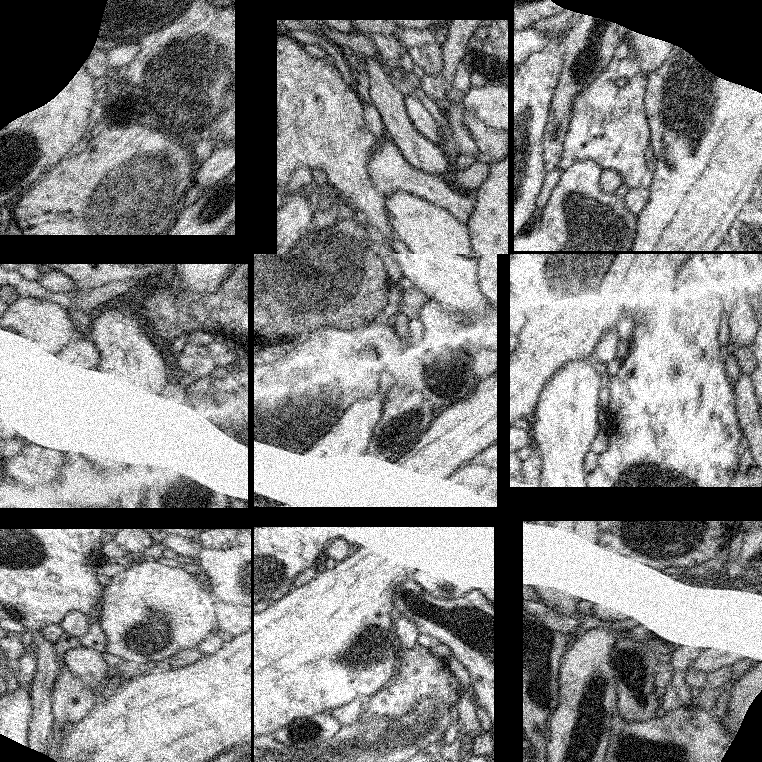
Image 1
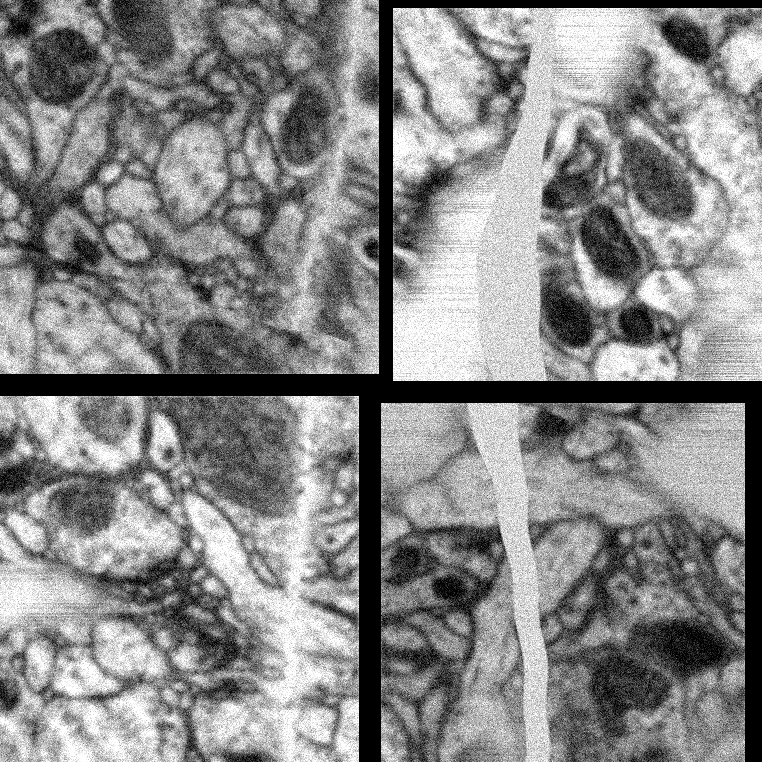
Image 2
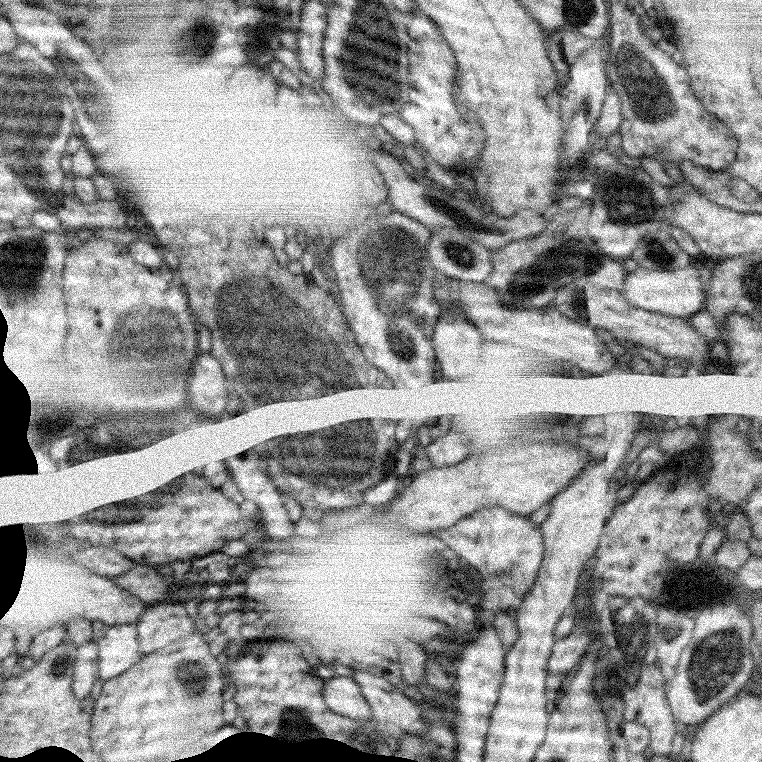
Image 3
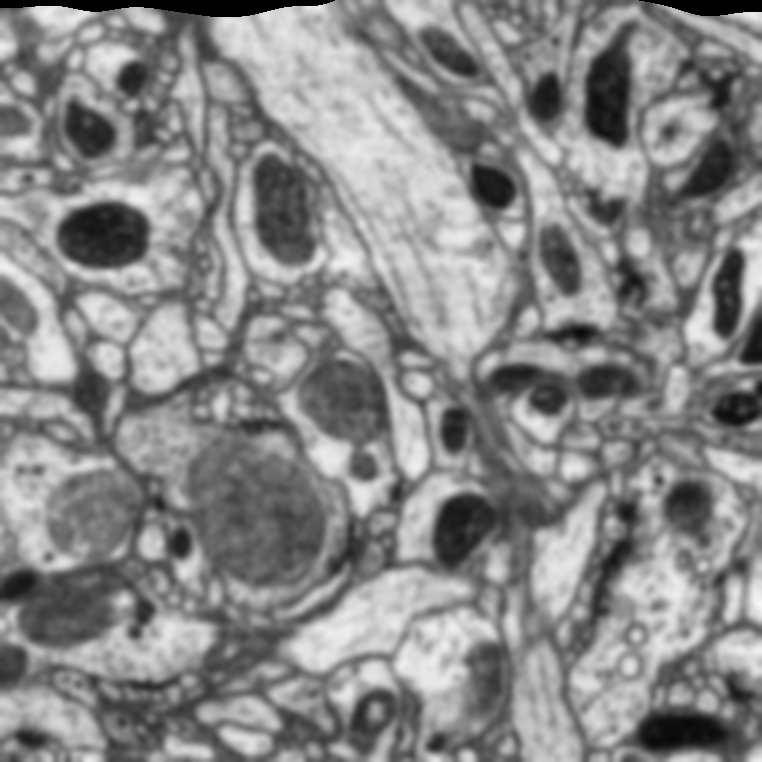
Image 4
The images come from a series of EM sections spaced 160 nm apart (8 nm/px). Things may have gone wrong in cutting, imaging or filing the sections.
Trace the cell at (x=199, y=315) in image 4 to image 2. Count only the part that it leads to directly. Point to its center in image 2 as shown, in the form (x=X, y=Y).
(x=248, y=221)

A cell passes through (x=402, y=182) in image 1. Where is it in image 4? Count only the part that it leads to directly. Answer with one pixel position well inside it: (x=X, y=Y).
(x=305, y=698)

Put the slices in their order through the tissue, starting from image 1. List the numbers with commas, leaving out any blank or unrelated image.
1, 4, 3, 2

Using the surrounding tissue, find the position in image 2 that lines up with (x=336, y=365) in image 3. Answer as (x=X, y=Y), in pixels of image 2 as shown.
(x=291, y=429)

